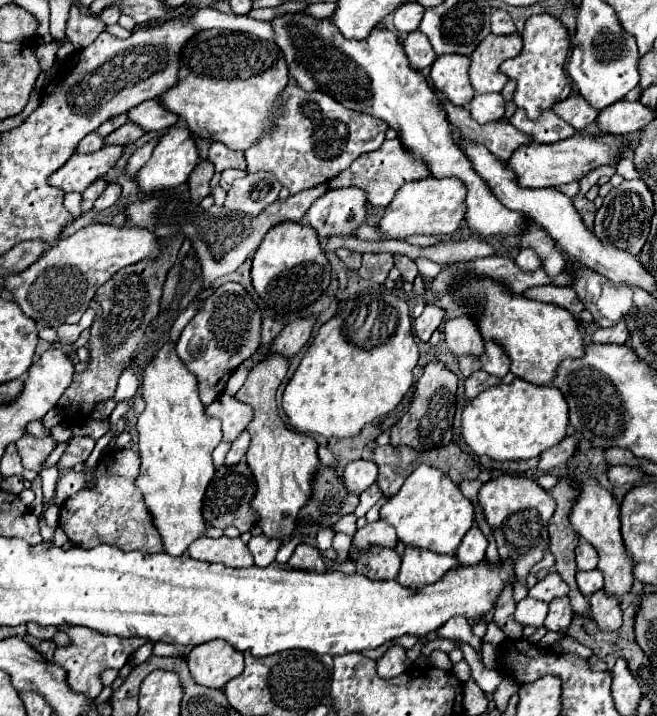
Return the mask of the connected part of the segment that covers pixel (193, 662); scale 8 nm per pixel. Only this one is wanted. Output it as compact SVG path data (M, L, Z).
M224 640L194 646L186 660L196 684L206 688L222 690L224 684L244 670L244 656Z

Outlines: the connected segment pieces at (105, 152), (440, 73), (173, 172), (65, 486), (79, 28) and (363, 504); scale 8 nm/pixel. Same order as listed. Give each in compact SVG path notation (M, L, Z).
M106 146L86 156L74 154L60 170L50 176L48 182L56 188L62 188L64 192L84 192L92 182L116 166L122 152L124 146Z
M438 56L430 70L434 86L456 106L468 104L474 96L474 88L468 78L468 66L468 56Z
M176 124L170 128L168 134L164 134L158 142L158 146L154 148L152 152L152 158L140 168L138 176L136 176L136 182L138 182L138 190L144 194L144 196L150 196L154 192L160 192L160 190L170 190L170 188L176 188L180 184L184 184L190 176L190 172L196 168L198 164L198 150L196 150L196 144L188 132L188 128L184 128L184 124Z
M86 468L82 472L68 472L62 474L58 484L56 484L56 504L60 506L66 498L70 498L72 494L76 494L78 490L84 488L84 472L88 472Z
M72 6L68 16L68 40L74 44L76 50L90 46L100 32L104 32L104 24L96 16L82 16L82 12Z
M372 484L368 490L364 490L364 492L360 494L360 504L356 506L356 512L354 512L354 514L356 514L358 518L362 518L362 516L364 516L380 498L382 498L380 488L378 488L376 484Z

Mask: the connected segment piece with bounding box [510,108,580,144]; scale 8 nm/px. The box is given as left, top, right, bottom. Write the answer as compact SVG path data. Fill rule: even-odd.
M518 108L516 114L510 118L510 122L514 128L530 136L532 142L540 142L540 144L552 144L570 138L572 134L574 136L580 134L568 122L560 120L560 116L556 116L552 110L544 110L538 120L526 120L526 112Z

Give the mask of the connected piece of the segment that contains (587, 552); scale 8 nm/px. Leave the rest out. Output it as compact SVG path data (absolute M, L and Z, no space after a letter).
M580 540L578 548L576 548L576 564L578 564L578 570L594 570L596 568L598 554L588 542Z

